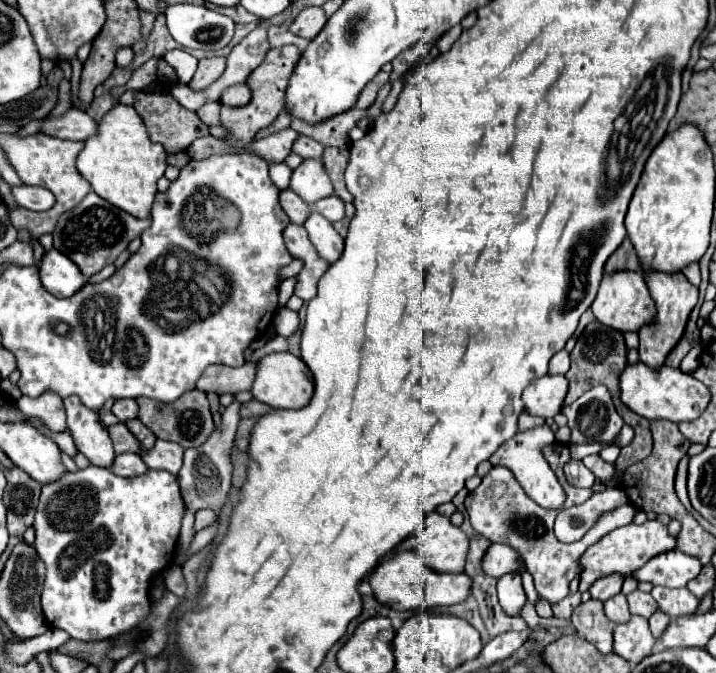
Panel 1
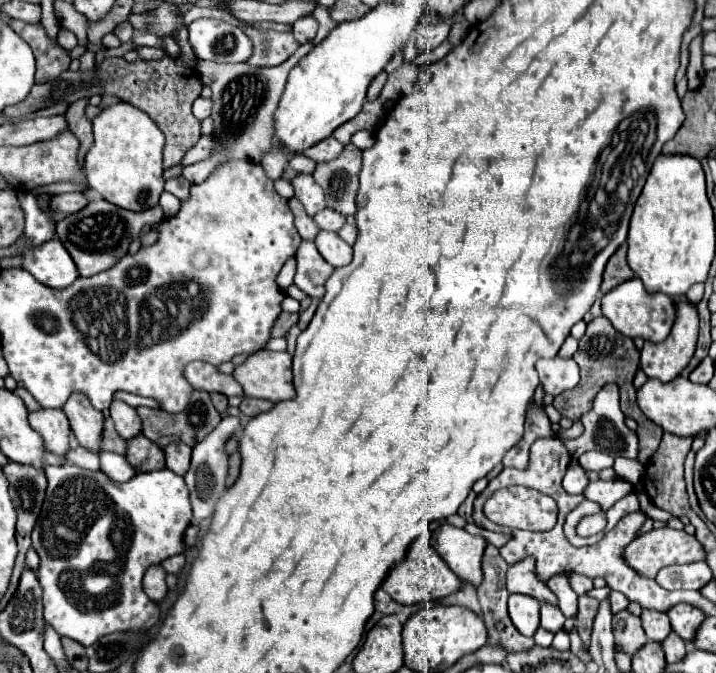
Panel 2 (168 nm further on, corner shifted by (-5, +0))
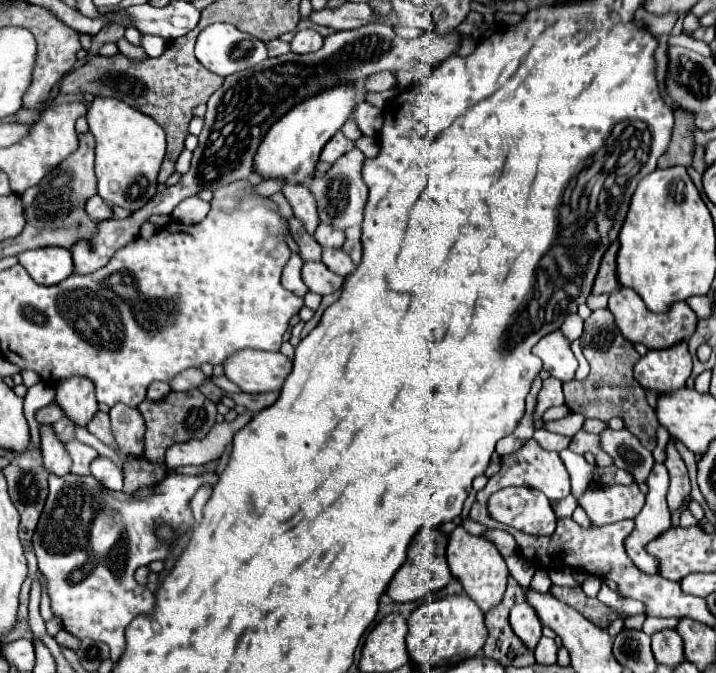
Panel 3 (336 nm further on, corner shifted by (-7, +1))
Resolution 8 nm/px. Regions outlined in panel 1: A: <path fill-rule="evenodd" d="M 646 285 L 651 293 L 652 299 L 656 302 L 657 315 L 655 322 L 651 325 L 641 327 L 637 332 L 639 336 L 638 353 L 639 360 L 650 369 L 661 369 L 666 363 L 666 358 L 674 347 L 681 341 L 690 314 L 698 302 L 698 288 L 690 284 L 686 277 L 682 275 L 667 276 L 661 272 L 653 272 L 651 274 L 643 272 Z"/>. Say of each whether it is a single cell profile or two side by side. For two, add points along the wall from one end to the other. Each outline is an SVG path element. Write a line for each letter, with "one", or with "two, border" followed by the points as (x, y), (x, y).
A: one

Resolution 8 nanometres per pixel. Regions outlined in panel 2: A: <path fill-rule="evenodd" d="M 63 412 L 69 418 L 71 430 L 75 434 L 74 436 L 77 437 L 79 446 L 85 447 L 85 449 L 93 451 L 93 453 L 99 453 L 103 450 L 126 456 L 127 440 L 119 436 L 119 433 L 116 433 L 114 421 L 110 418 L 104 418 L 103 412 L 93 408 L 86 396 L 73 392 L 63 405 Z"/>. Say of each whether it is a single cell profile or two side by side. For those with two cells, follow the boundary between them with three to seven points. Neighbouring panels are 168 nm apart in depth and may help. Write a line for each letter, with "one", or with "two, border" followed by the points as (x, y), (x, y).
A: two, border (105, 418), (102, 428), (102, 441), (99, 446), (101, 449)

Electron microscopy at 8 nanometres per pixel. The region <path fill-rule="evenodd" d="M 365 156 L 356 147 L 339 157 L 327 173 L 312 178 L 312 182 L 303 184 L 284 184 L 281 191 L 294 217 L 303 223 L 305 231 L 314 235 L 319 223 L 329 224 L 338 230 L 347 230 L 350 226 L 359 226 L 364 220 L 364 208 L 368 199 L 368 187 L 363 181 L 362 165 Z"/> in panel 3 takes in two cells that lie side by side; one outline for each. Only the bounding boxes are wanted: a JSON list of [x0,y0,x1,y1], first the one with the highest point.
[[307,147,368,230],[280,184,320,235]]

